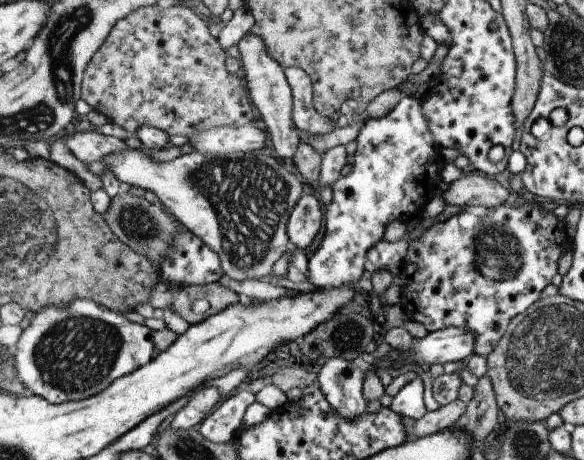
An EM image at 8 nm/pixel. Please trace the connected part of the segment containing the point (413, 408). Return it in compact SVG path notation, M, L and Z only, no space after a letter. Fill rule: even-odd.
M419 376L407 384L392 400L391 408L401 415L420 420L427 415L429 406L425 396L425 383Z

